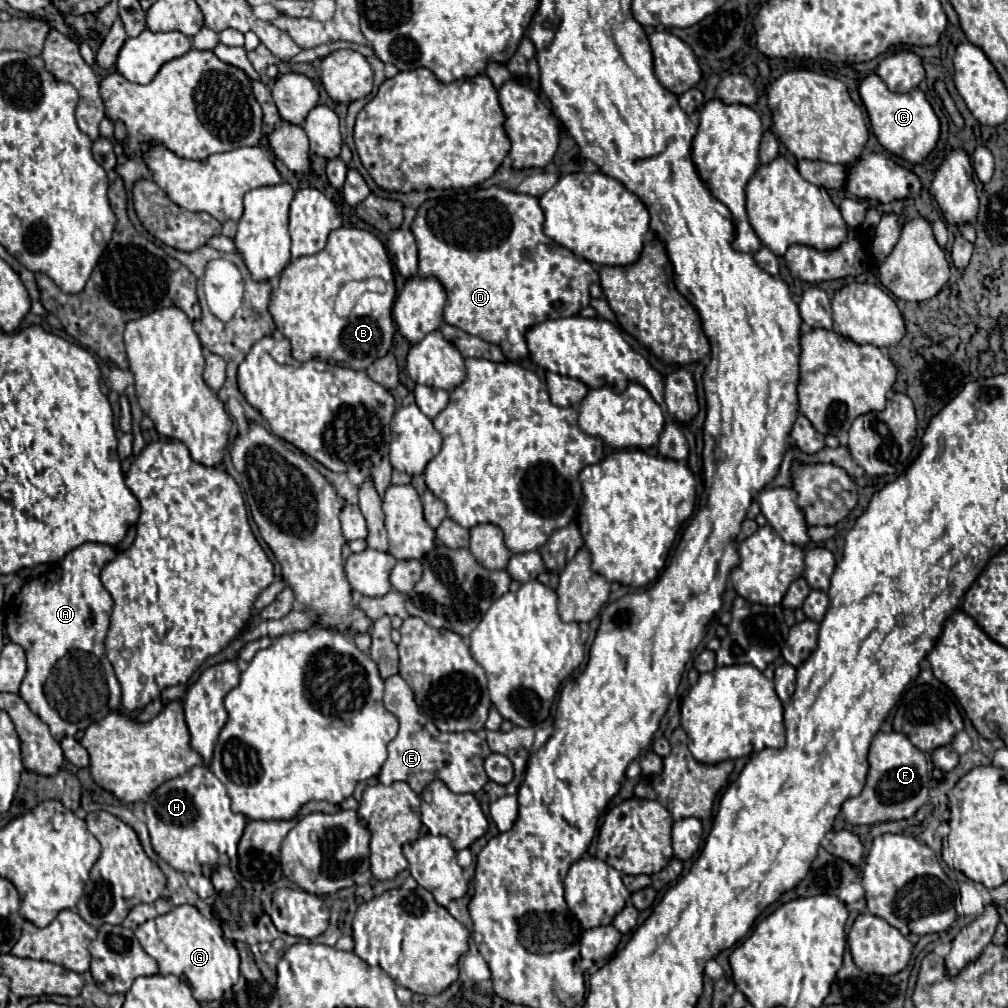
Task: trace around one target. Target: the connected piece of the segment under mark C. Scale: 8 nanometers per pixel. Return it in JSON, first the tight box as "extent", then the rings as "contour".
{"extent":[860,73,940,165],"contour":[[[874,73],[860,83],[860,97],[870,117],[872,131],[880,145],[892,155],[902,157],[904,161],[916,165],[922,163],[940,139],[940,121],[928,103],[926,95],[916,87],[910,93],[892,93],[884,81]]]}

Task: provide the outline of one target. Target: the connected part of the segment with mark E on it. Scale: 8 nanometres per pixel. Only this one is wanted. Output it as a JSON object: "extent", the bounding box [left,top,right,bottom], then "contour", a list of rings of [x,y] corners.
{"extent":[378,675,490,793],"contour":[[[400,675],[388,677],[384,681],[384,707],[398,717],[400,729],[398,735],[388,743],[388,759],[384,761],[378,775],[380,783],[390,785],[394,781],[404,781],[416,793],[422,793],[422,789],[434,779],[444,781],[448,789],[454,793],[476,793],[486,785],[488,775],[484,771],[484,759],[490,755],[488,743],[472,731],[464,733],[438,731],[432,719],[420,713],[412,689],[404,683]]]}

